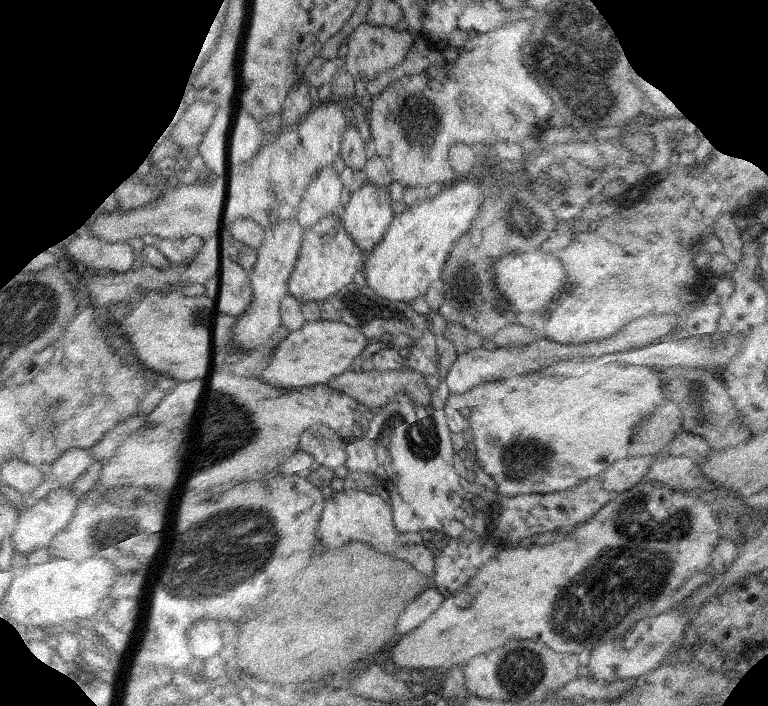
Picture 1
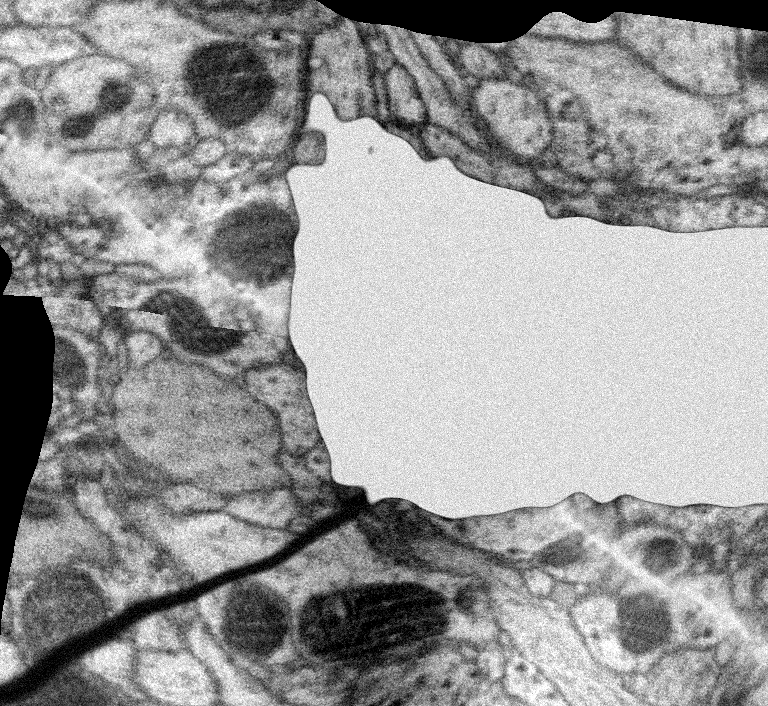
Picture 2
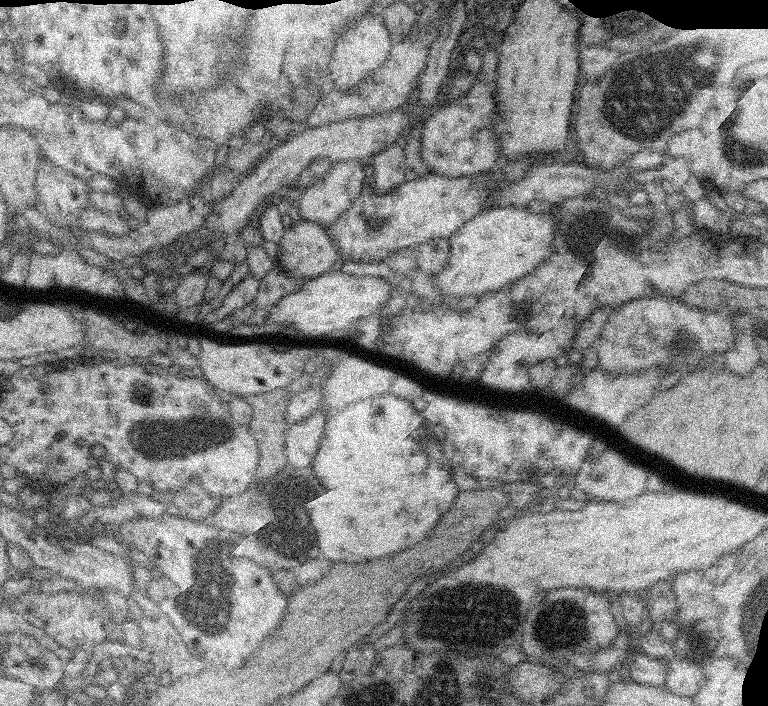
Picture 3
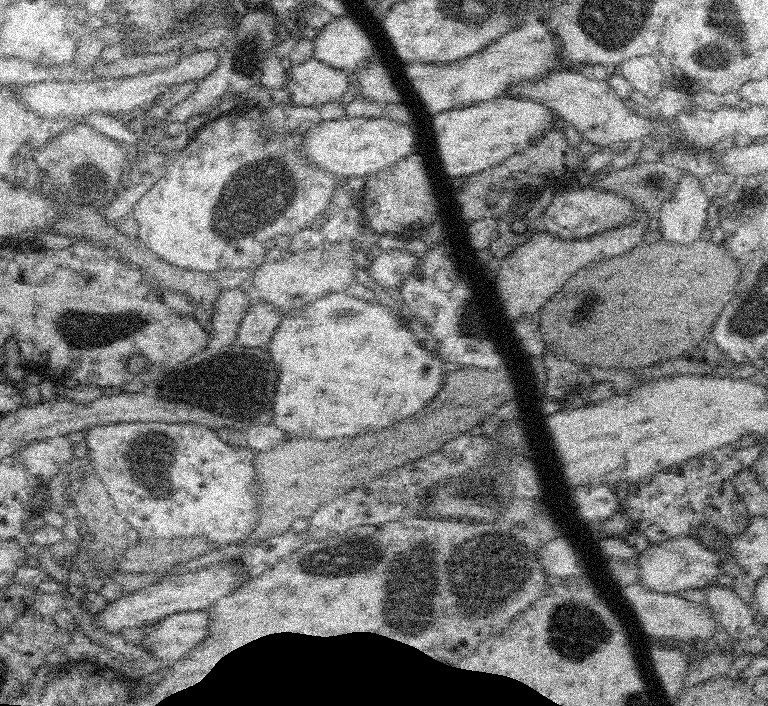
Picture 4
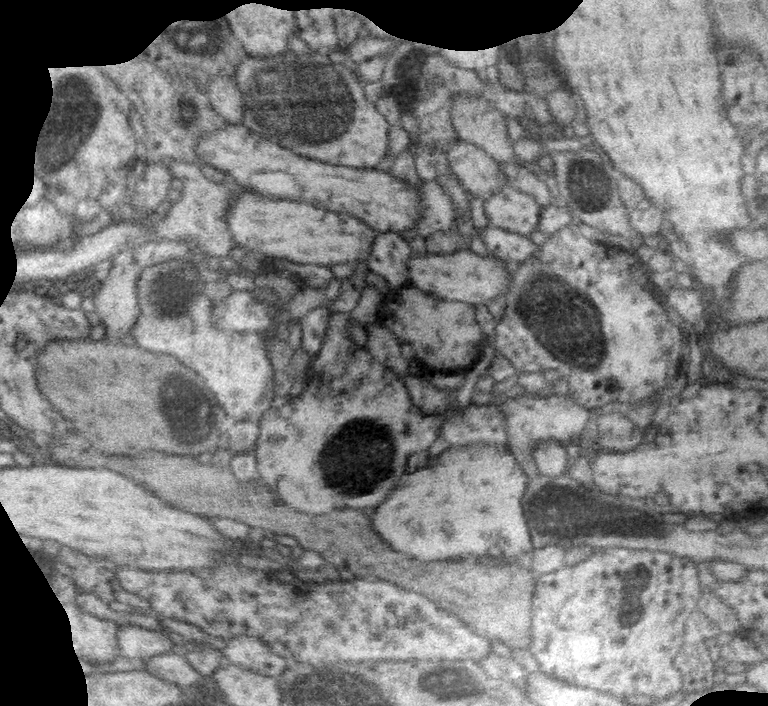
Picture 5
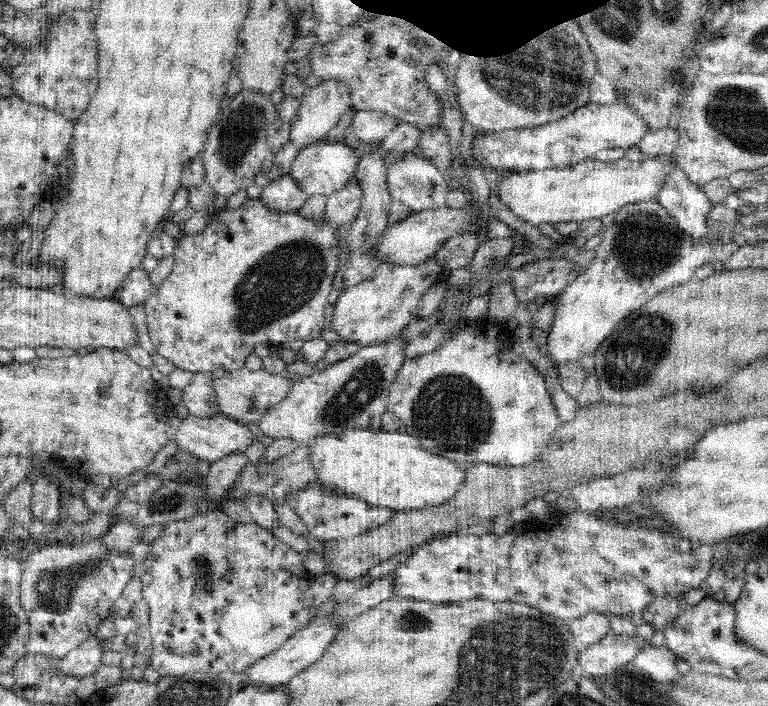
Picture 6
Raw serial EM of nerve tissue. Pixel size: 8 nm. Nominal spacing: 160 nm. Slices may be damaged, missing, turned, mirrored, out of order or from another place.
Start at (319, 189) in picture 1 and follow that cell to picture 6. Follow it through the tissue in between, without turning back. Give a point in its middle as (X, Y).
(367, 126)

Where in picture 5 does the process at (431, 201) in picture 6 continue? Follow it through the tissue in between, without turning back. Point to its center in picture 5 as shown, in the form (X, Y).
(442, 212)

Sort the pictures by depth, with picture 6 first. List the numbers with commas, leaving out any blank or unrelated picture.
6, 5, 4, 3, 2, 1

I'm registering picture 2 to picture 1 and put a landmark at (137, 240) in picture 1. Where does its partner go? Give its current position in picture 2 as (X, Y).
(393, 49)

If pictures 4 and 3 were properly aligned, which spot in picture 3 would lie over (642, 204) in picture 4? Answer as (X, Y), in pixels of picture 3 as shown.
(696, 317)

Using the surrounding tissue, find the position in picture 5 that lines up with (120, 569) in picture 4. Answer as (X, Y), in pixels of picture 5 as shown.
(681, 688)

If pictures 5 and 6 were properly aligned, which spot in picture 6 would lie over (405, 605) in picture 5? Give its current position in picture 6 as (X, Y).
(427, 553)

